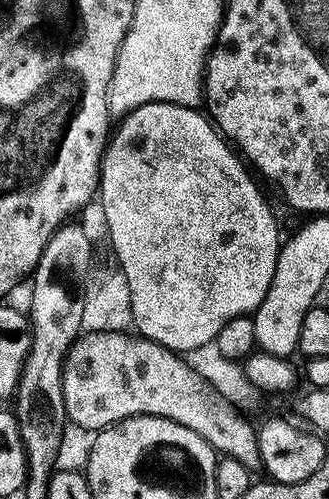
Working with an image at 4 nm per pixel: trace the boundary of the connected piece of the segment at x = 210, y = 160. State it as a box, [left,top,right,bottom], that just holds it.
[101,103,281,356]

